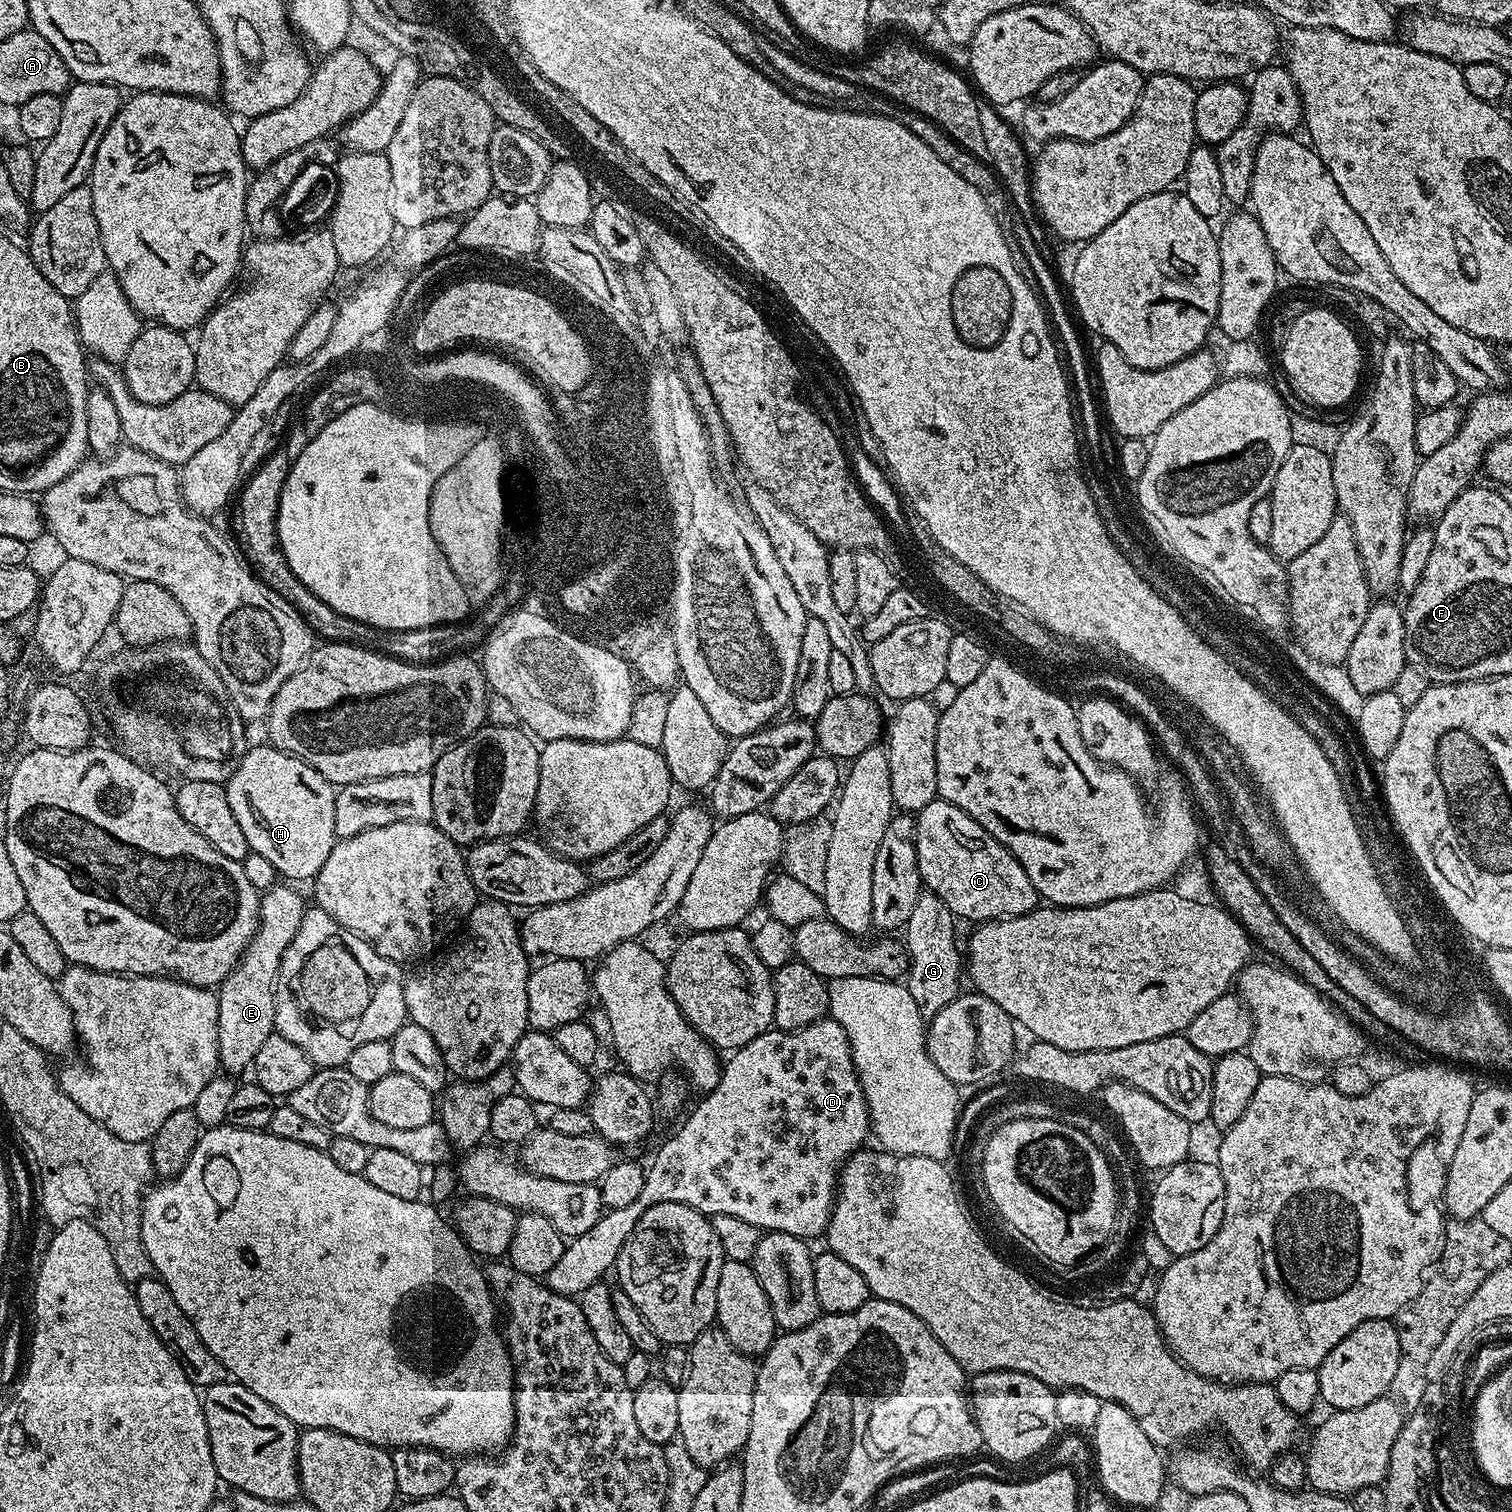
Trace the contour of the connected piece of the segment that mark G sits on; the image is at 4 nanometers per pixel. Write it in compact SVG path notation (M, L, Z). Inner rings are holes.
M924 890L902 929L902 940L908 949L906 983L925 1021L934 1019L938 1010L950 1006L962 992L962 952L956 949L956 924L957 917L952 915L946 902L942 902L938 894Z

